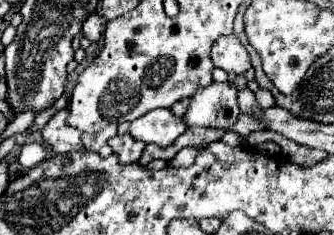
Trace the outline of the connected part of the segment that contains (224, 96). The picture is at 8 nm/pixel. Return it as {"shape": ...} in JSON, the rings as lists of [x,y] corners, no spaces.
{"shape":[[[213,82],[207,88],[199,88],[191,98],[191,104],[185,114],[187,128],[207,126],[207,128],[231,128],[239,116],[237,106],[237,88],[231,82],[217,84]]]}

